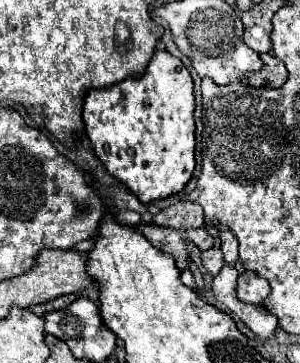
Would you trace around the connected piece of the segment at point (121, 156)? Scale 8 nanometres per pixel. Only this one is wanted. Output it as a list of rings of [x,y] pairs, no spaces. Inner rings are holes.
[[[156,49],[150,63],[148,63],[148,67],[146,67],[146,71],[140,77],[126,77],[124,81],[120,81],[116,85],[110,85],[110,87],[104,87],[104,89],[90,89],[86,93],[86,99],[84,99],[84,105],[82,105],[82,121],[84,121],[86,135],[88,135],[88,139],[94,147],[94,153],[104,163],[106,171],[112,177],[116,177],[120,183],[124,183],[142,203],[150,203],[154,199],[164,199],[172,193],[180,193],[184,189],[184,185],[190,181],[192,171],[194,171],[194,91],[192,91],[192,77],[190,77],[188,69],[182,65],[182,61],[174,55],[170,55],[168,51]]]

